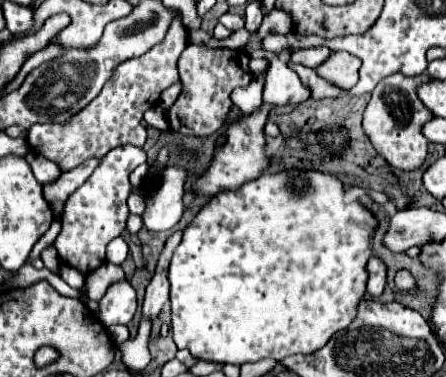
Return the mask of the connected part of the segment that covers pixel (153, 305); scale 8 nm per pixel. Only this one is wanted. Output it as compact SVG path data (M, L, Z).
M174 232L162 254L160 254L160 260L158 260L158 266L156 266L156 272L146 288L146 298L144 298L144 306L142 306L142 316L146 320L156 320L162 312L162 306L168 302L168 288L170 288L170 282L168 282L168 264L170 264L170 258L172 258L172 252L174 248L178 246L180 242L180 236L182 232Z

